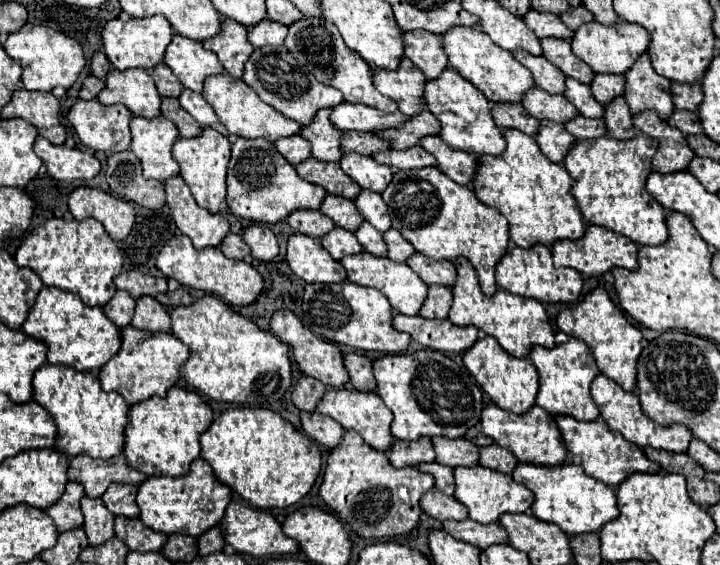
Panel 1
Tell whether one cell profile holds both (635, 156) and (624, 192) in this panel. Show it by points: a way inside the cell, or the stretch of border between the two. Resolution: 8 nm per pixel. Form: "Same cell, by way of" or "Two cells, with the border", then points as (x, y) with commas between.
Same cell, by way of (634, 174)

